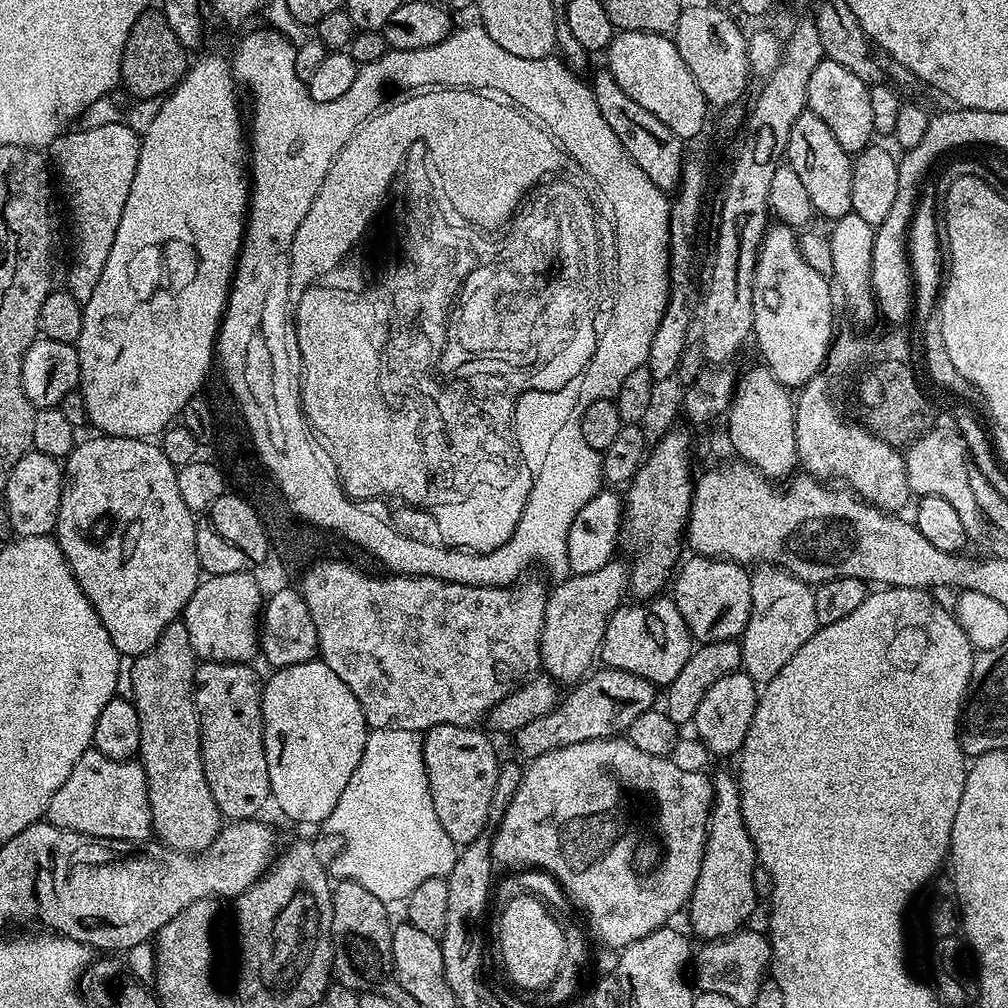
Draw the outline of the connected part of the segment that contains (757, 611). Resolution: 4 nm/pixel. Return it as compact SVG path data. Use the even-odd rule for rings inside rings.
M761 563L755 571L751 573L750 622L739 641L740 663L749 678L763 686L778 674L778 670L782 670L782 666L786 666L786 662L790 662L790 658L794 658L794 654L798 654L801 646L816 632L816 594L813 585L772 563Z

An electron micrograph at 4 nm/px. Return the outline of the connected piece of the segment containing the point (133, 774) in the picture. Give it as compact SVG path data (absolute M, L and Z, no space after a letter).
M96 747L87 748L50 798L46 820L65 832L81 832L99 840L147 841L153 831L144 767L135 759L106 758Z

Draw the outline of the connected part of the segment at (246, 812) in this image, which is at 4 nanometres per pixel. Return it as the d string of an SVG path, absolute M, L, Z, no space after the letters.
M220 660L200 662L196 665L194 699L196 713L200 716L200 749L206 782L221 817L225 821L250 820L261 815L264 803L270 800L270 774L266 766L264 749L264 701L262 699L262 676L248 662L223 664Z

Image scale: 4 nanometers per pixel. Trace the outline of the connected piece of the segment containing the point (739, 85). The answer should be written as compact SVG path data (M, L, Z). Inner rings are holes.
M715 3L692 4L681 7L680 17L674 29L674 39L686 70L694 74L698 90L708 100L713 109L723 110L731 104L741 103L748 88L748 78L752 71L748 57L748 36L740 29L740 24L731 16L731 11L717 7Z

